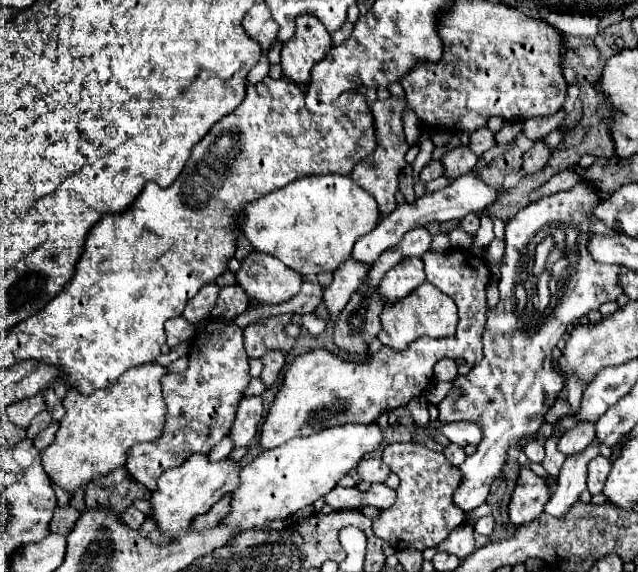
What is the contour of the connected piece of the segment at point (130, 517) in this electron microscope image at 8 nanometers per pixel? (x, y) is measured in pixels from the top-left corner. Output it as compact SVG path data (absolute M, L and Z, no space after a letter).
M131 505L131 507L121 515L121 521L123 521L129 529L139 529L139 527L143 525L143 521L145 521L145 515Z

